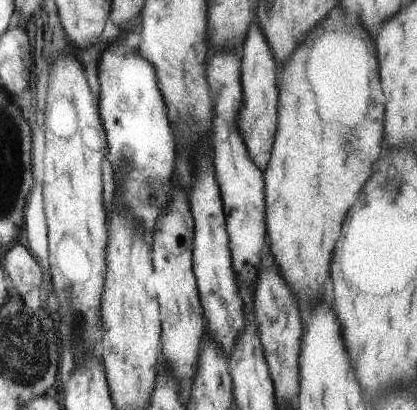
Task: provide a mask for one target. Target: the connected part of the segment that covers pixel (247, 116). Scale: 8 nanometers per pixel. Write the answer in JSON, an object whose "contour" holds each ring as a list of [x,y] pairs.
{"contour":[[[258,24],[248,26],[246,40],[242,44],[242,86],[244,86],[244,108],[242,108],[242,134],[246,138],[246,146],[250,156],[254,158],[260,170],[266,170],[274,134],[276,134],[276,106],[278,106],[278,88],[276,88],[276,60],[266,42],[264,32]]]}

